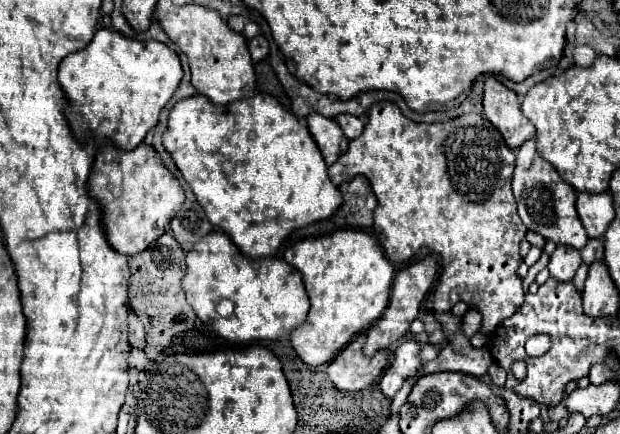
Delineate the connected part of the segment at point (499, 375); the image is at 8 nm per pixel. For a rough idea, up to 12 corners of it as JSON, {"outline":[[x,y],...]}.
{"outline":[[493,363],[487,374],[497,387],[504,387],[506,371]]}

